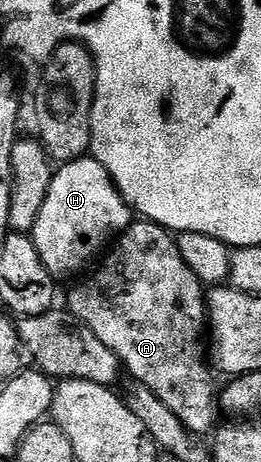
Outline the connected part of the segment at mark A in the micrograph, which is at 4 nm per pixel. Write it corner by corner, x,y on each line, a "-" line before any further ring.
131,221
97,266
98,271
87,273
71,292
70,313
92,328
96,340
112,348
122,361
125,373
144,384
191,434
209,435
216,426
215,375
208,365
203,343
198,343
201,338
203,341
208,326
208,298
196,272
184,264
175,235
155,222

